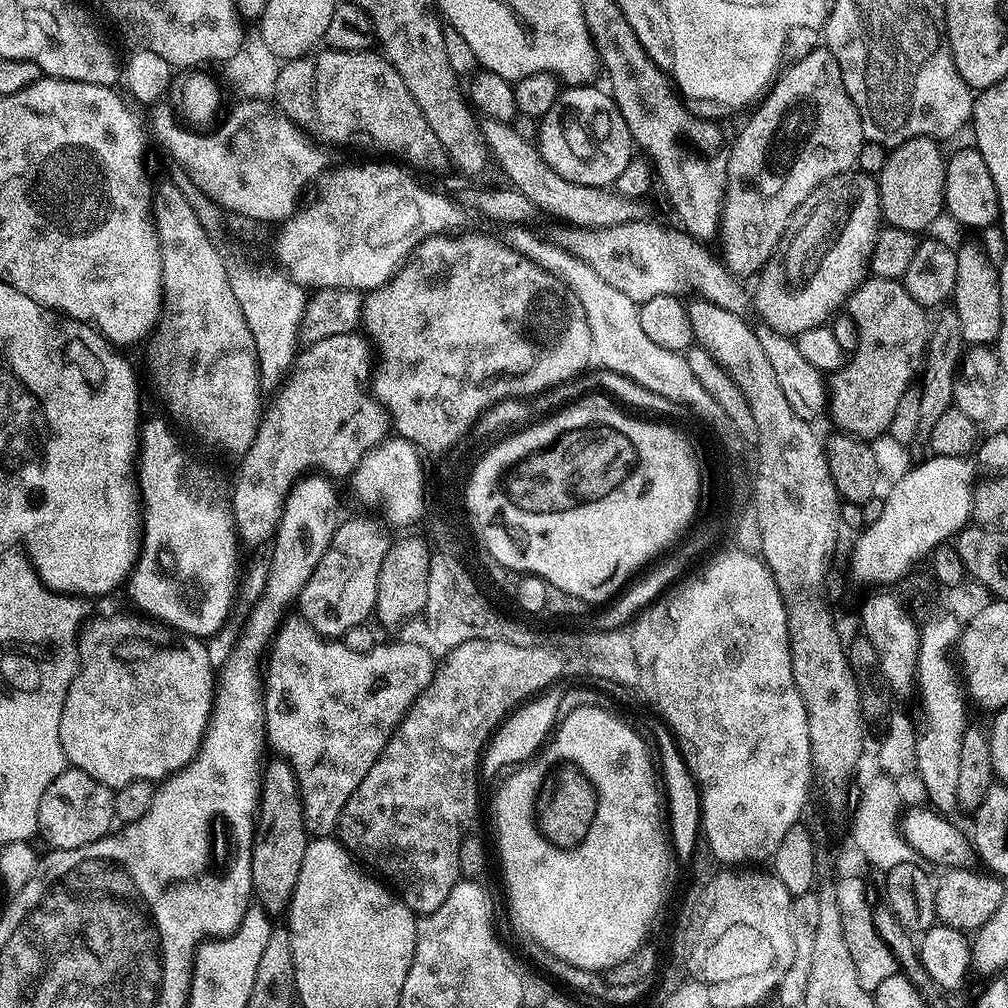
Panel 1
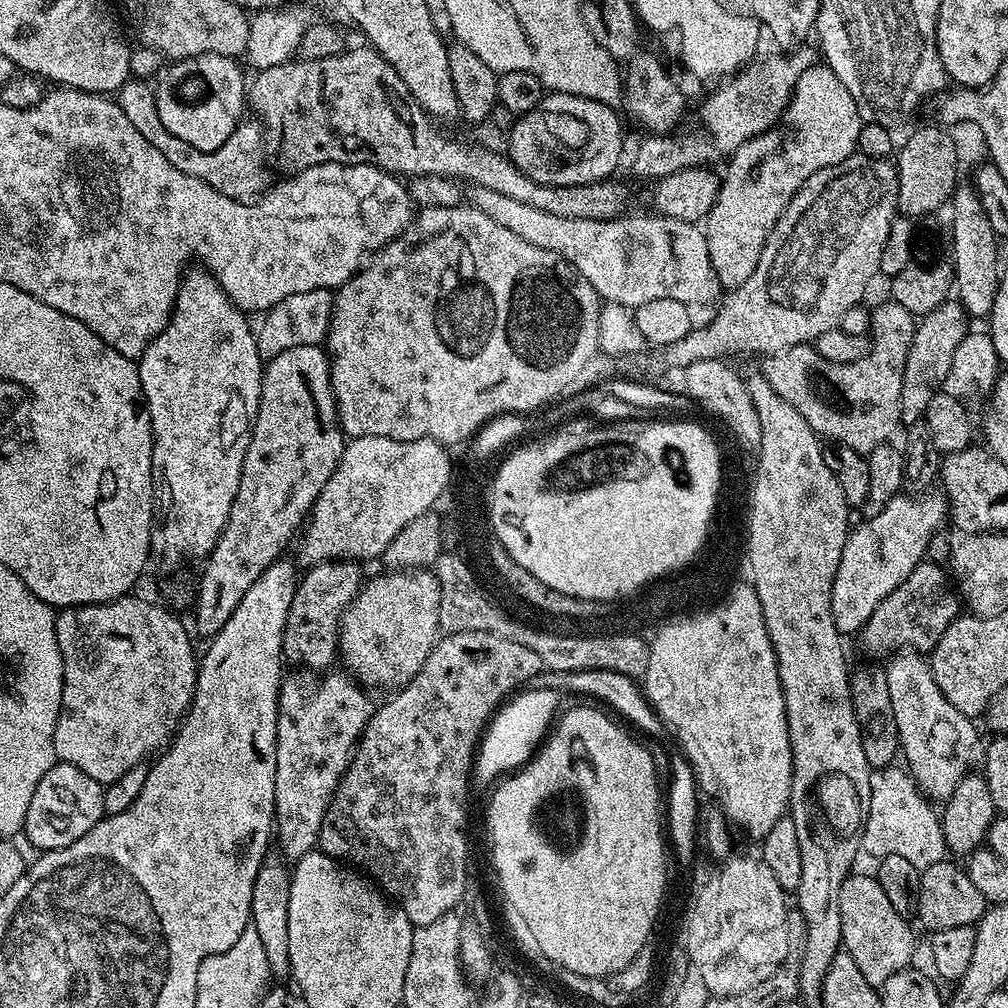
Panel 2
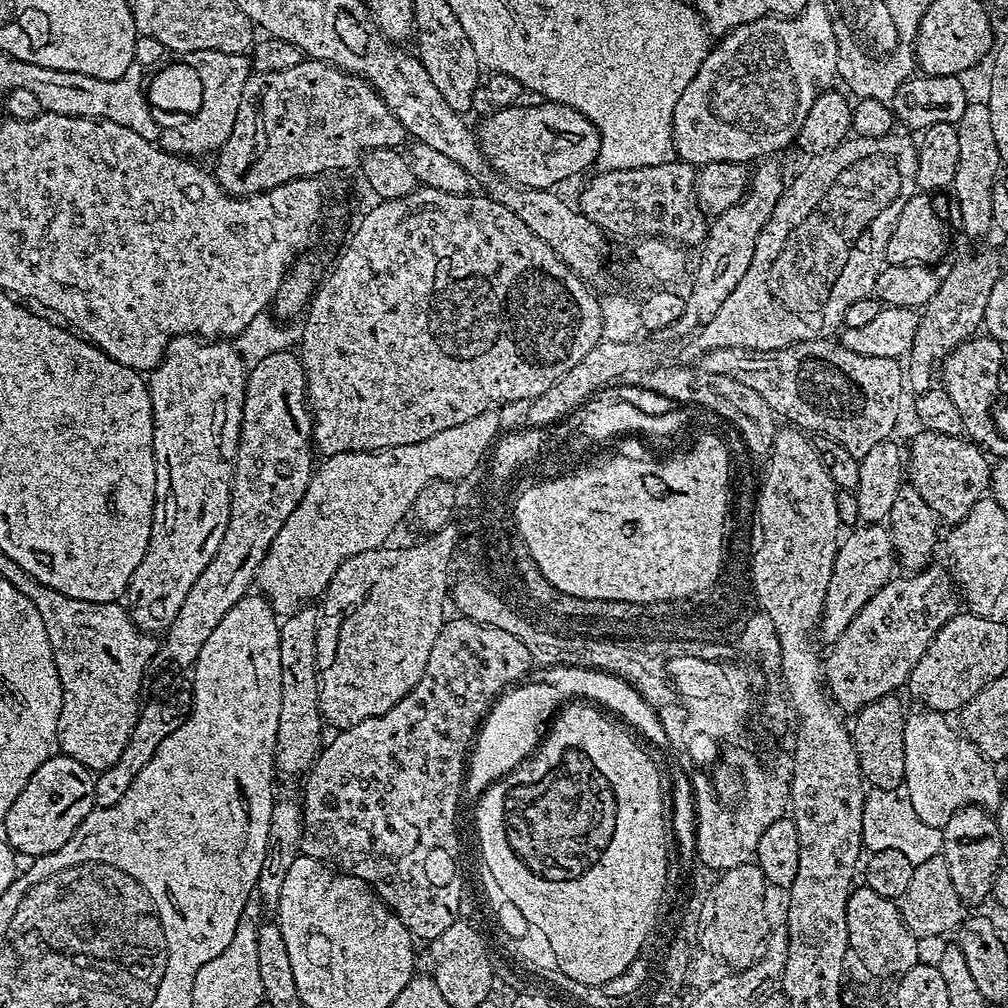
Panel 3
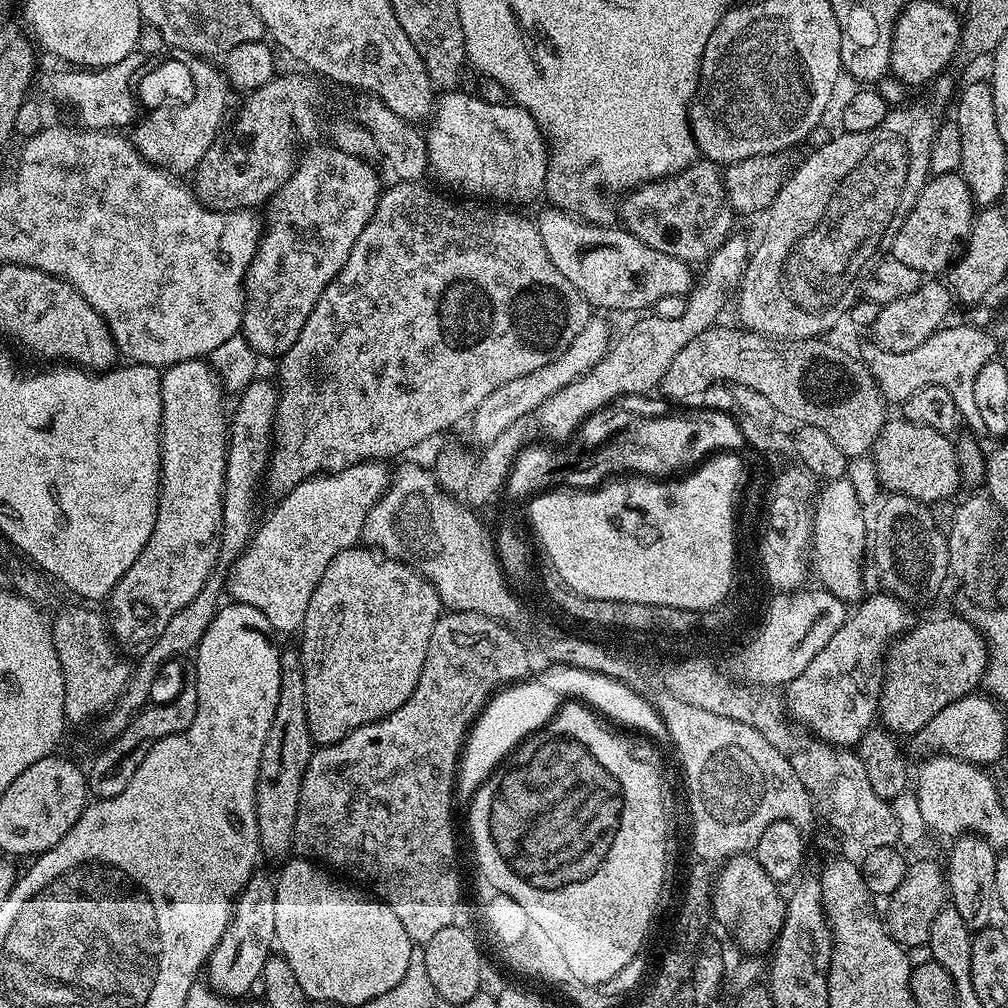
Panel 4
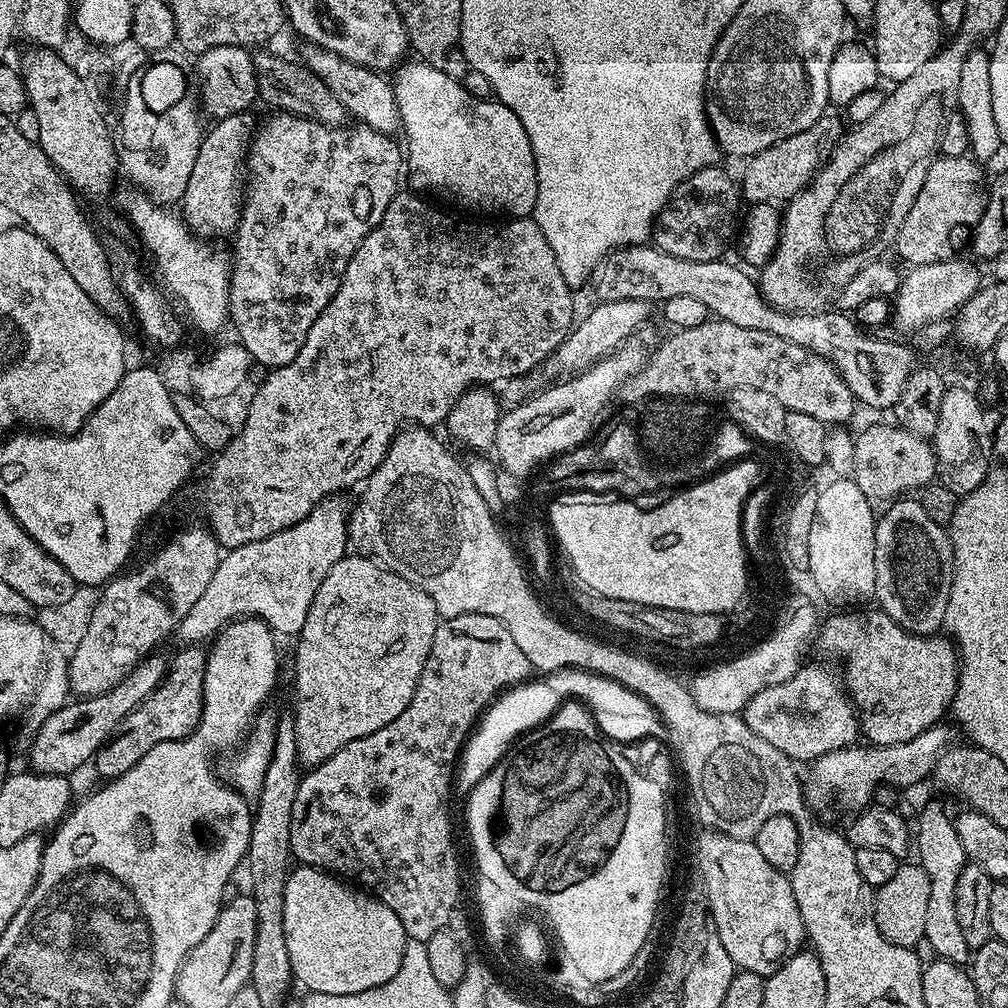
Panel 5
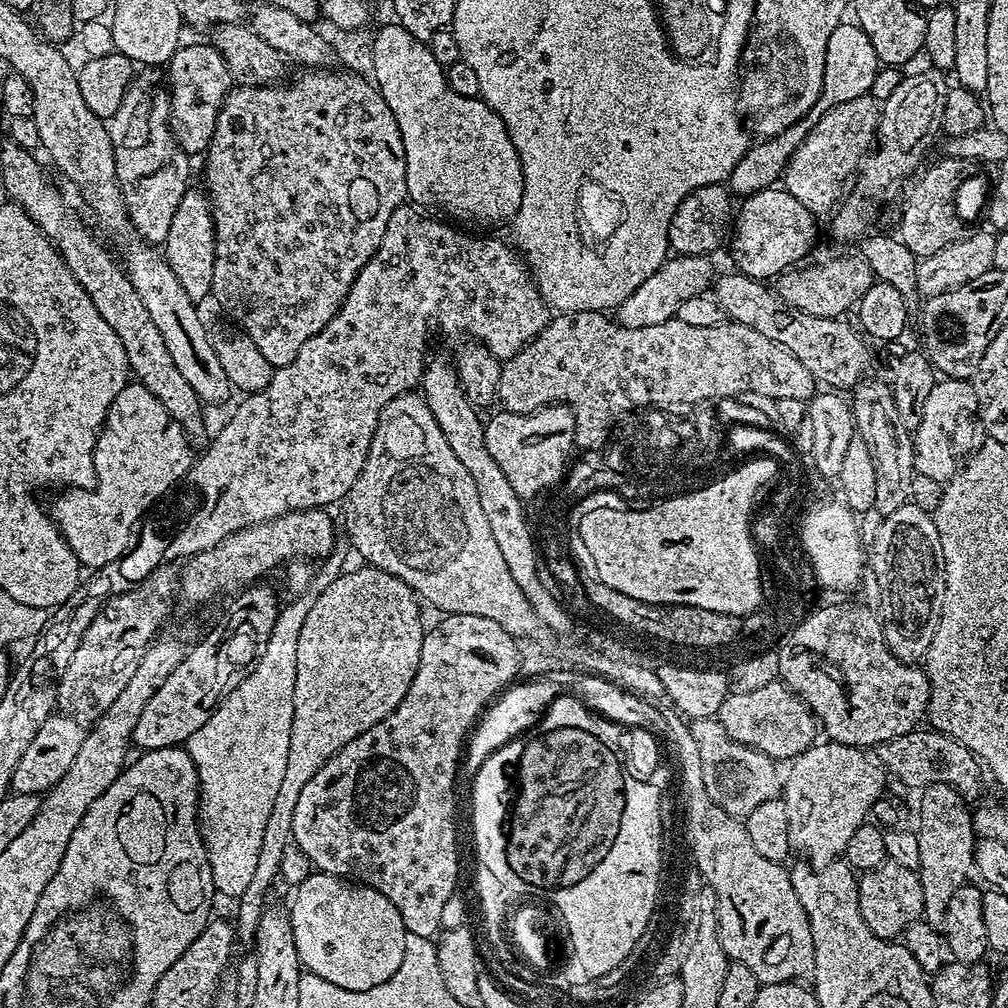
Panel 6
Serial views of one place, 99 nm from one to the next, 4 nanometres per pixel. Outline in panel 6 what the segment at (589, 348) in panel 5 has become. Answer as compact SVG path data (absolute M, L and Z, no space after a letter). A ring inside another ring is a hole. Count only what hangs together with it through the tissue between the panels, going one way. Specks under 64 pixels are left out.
M673 255L665 260L659 270L650 274L650 278L646 278L646 282L642 282L642 286L638 286L634 294L630 294L630 298L618 305L614 312L615 319L627 328L659 326L660 323L673 319L678 306L682 306L686 298L703 296L713 287L712 262L706 256Z

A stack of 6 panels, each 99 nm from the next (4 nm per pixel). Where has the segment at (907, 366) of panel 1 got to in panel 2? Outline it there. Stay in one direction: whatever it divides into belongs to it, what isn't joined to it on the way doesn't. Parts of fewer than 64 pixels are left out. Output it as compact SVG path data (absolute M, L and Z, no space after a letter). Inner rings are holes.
M885 300L884 303L873 307L872 313L872 345L869 347L867 354L862 358L856 359L849 364L843 364L842 362L830 362L826 358L822 358L822 354L818 354L818 350L811 343L799 344L793 348L787 348L784 352L778 352L775 354L768 354L763 357L764 360L758 368L759 375L764 377L764 381L770 386L774 386L774 391L779 397L784 398L786 402L790 402L790 406L794 406L794 410L798 410L798 414L802 414L802 418L806 418L806 422L809 424L817 436L823 438L828 442L835 442L837 444L844 444L850 446L858 453L862 453L865 456L871 451L876 449L882 443L887 443L891 438L894 430L899 429L900 426L900 404L901 404L901 392L902 392L902 376L905 373L906 354L909 353L910 342L913 340L913 334L915 332L916 320L910 313L905 310L904 307L898 306L897 303L891 300Z

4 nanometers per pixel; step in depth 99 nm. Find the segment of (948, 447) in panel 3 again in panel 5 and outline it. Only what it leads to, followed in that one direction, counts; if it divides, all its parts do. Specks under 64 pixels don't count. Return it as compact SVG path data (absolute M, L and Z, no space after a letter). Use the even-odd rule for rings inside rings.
M895 423L872 424L854 436L854 470L851 480L871 502L912 494L915 488L924 488L937 479L936 449L928 440L905 432Z

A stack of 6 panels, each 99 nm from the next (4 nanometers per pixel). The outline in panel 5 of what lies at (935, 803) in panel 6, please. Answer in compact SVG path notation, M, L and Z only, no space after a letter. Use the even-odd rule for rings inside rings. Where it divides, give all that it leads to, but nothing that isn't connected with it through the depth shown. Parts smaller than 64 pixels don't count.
M928 804L920 812L916 824L914 820L914 852L917 852L918 863L926 870L926 878L930 878L930 899L926 905L926 930L924 939L934 946L937 957L949 960L961 966L970 960L970 949L966 938L962 935L958 923L958 906L956 891L958 890L958 874L962 874L966 857L962 850L962 842L958 838L956 821L940 804Z

